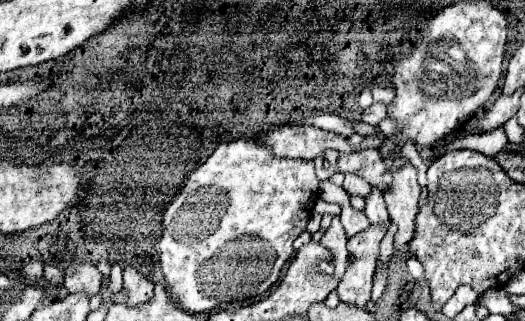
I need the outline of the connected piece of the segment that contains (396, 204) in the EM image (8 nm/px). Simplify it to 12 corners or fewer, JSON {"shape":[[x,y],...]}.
{"shape":[[412,164],[392,172],[386,206],[398,232],[394,248],[408,248],[416,230],[420,184]]}

